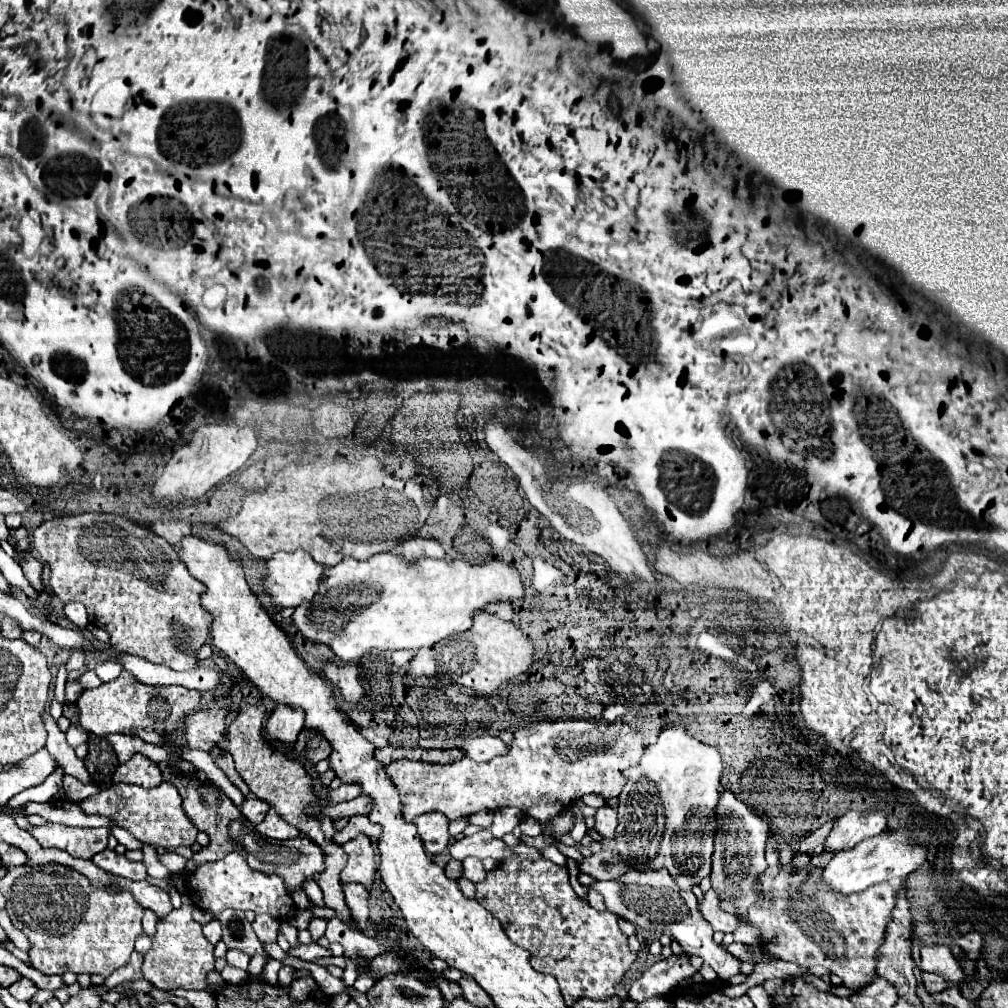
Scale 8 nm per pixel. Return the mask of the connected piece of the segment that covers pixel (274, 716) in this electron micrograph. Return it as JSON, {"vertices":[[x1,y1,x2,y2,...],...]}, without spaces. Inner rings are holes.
{"vertices":[[277,706,265,724,265,736,269,742,281,742,285,746,291,746,295,744,303,728,303,720,303,710,293,706]]}

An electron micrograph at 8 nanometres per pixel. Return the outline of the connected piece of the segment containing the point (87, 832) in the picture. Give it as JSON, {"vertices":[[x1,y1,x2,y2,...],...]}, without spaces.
{"vertices":[[61,824,35,826,33,836,45,848,59,848,75,858,93,858,107,848,107,828,69,828]]}

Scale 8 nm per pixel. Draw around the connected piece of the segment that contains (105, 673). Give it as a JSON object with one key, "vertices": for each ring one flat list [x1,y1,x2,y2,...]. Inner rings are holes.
{"vertices":[[108,660,99,665,95,672,103,682,109,682,121,674,122,668,114,660]]}

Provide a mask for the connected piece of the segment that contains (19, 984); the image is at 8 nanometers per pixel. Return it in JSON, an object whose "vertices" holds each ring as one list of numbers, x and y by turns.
{"vertices":[[21,978,9,986,9,992,11,992,11,996,15,996,15,1000,29,1000,37,992,37,986,31,980]]}

